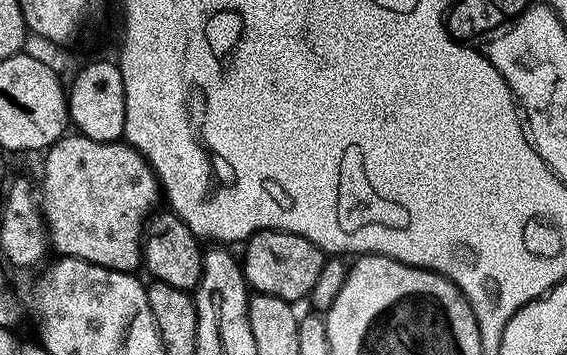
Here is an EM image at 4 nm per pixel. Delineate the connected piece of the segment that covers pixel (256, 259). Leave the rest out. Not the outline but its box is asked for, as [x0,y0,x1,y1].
[244,228,326,302]

